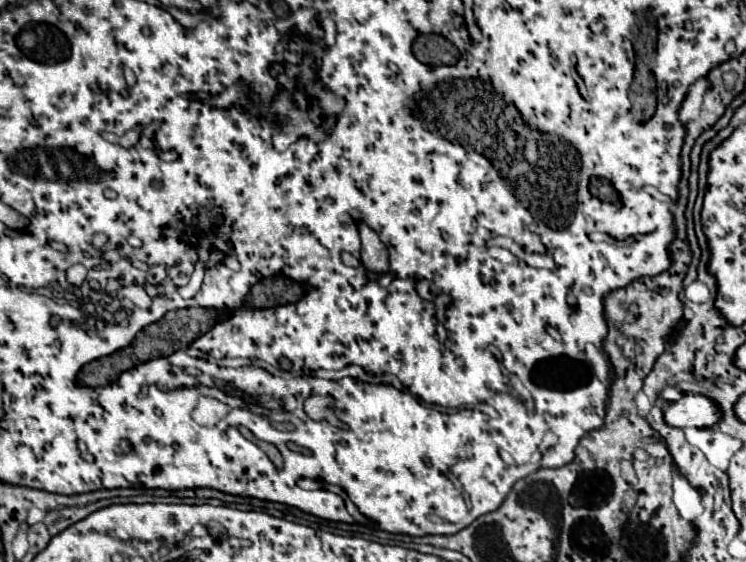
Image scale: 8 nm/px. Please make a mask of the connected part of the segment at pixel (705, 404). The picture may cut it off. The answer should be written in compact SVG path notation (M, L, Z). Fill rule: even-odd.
M684 394L680 400L666 404L662 414L664 422L674 428L710 428L720 420L716 404L700 394Z

